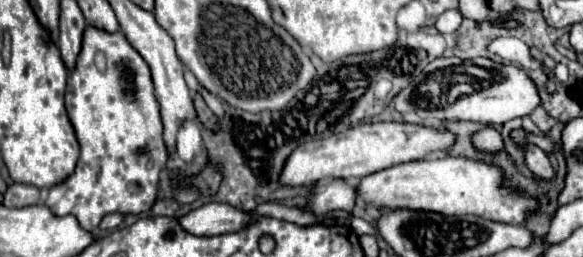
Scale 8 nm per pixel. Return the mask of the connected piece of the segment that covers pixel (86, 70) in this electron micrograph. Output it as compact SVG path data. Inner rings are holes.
M88 26L84 32L82 52L78 56L76 70L68 76L66 86L66 110L80 142L80 160L72 176L62 184L50 188L48 200L44 202L54 216L72 214L78 218L84 230L94 232L106 214L142 214L148 212L158 194L158 174L168 160L166 146L162 140L160 106L154 98L154 84L150 68L144 58L130 46L122 32L108 34L104 30ZM98 56L104 58L104 66L98 66Z

